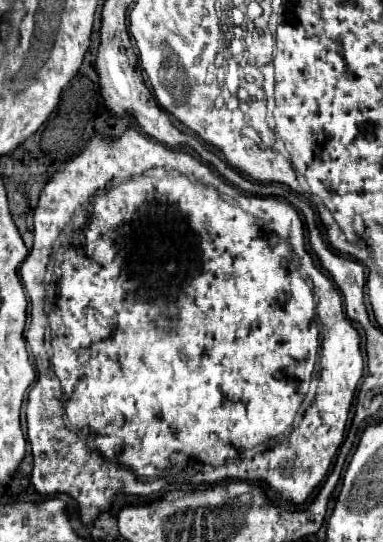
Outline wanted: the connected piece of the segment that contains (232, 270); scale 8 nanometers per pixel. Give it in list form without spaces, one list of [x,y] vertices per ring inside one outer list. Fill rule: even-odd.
[[[127,129],[125,133],[121,133],[121,137],[119,139],[123,139],[125,141],[125,145],[123,147],[119,147],[119,141],[115,141],[113,137],[105,137],[105,135],[99,135],[99,133],[95,133],[95,135],[91,135],[89,137],[89,141],[85,143],[85,147],[83,147],[83,151],[81,153],[77,153],[63,169],[59,169],[59,171],[55,171],[55,175],[45,183],[45,187],[43,187],[43,191],[41,191],[41,197],[39,197],[39,201],[37,201],[37,207],[35,207],[35,217],[33,217],[33,221],[35,221],[35,241],[33,241],[33,247],[31,247],[31,251],[29,251],[29,255],[27,255],[27,259],[23,261],[23,265],[21,265],[21,269],[19,269],[19,273],[21,273],[21,279],[23,279],[23,285],[25,285],[25,289],[27,289],[27,297],[29,297],[29,303],[31,303],[31,323],[27,325],[27,329],[25,329],[25,341],[27,341],[27,345],[29,345],[29,349],[34,357],[35,361],[35,368],[36,368],[36,382],[33,387],[31,387],[31,391],[29,391],[29,399],[27,399],[27,407],[25,407],[25,415],[27,415],[27,439],[31,437],[31,449],[33,449],[33,473],[31,473],[31,483],[33,483],[33,487],[35,487],[35,491],[39,493],[39,495],[55,495],[55,493],[65,493],[65,495],[69,495],[69,497],[73,497],[75,501],[77,501],[77,511],[79,511],[79,519],[81,519],[81,523],[83,525],[91,525],[103,511],[109,511],[111,509],[111,505],[113,505],[113,497],[117,497],[117,495],[135,495],[135,497],[145,497],[145,495],[151,495],[151,493],[155,493],[155,491],[161,491],[161,489],[165,489],[163,485],[163,481],[154,481],[157,479],[171,479],[172,477],[180,477],[184,476],[186,479],[186,484],[191,486],[197,486],[201,484],[207,485],[215,485],[215,483],[221,483],[221,481],[255,481],[255,483],[267,483],[269,485],[269,489],[273,489],[275,491],[275,495],[277,495],[277,499],[279,501],[285,501],[285,503],[293,503],[293,505],[303,505],[305,501],[307,501],[307,497],[313,493],[313,489],[323,481],[323,477],[327,475],[327,471],[329,471],[329,467],[331,467],[331,461],[333,461],[333,457],[335,457],[335,453],[337,453],[337,449],[339,449],[339,445],[343,443],[343,437],[345,437],[345,425],[347,425],[347,413],[349,413],[349,409],[351,409],[351,401],[353,401],[353,395],[355,395],[355,389],[357,389],[357,385],[360,384],[360,381],[364,375],[364,356],[361,353],[361,337],[359,337],[359,331],[351,325],[351,321],[345,317],[345,313],[343,313],[343,299],[341,299],[341,293],[337,291],[337,287],[333,285],[333,281],[321,271],[321,269],[317,269],[315,267],[315,263],[313,263],[313,259],[311,259],[311,255],[307,253],[307,247],[305,247],[305,235],[303,235],[303,223],[301,223],[301,219],[299,219],[299,215],[297,215],[297,211],[291,207],[291,205],[287,205],[287,203],[281,203],[281,201],[277,201],[277,199],[248,199],[245,196],[237,197],[235,195],[235,199],[233,199],[233,204],[227,203],[219,193],[217,193],[217,189],[215,187],[209,187],[207,183],[197,183],[197,177],[193,177],[193,173],[191,171],[205,171],[205,167],[209,167],[207,164],[205,165],[203,162],[198,161],[199,158],[194,158],[195,156],[191,155],[190,153],[180,150],[180,149],[169,149],[169,147],[165,147],[163,143],[159,143],[159,141],[145,141],[145,139],[149,139],[147,135],[143,135],[143,133],[139,133],[137,129]],[[281,225],[289,225],[288,235],[285,237],[279,237],[277,233],[287,233],[285,228],[282,228]],[[299,269],[303,269],[305,273],[307,273],[307,277],[309,277],[309,281],[313,283],[313,288],[311,291],[311,287],[309,287],[309,283],[305,283],[305,277],[299,273]],[[313,295],[317,295],[319,297],[319,303],[317,303],[317,319],[319,319],[319,323],[321,323],[321,373],[319,373],[319,383],[317,383],[317,395],[315,395],[315,399],[313,399],[313,405],[305,411],[305,415],[303,415],[303,419],[301,419],[301,423],[293,429],[293,421],[295,421],[295,415],[297,415],[297,411],[299,411],[299,407],[301,407],[301,403],[303,403],[303,399],[305,399],[305,395],[307,395],[307,391],[309,391],[309,379],[313,379],[313,373],[315,373],[315,363],[317,363],[317,357],[319,357],[319,329],[317,329],[317,319],[315,319],[315,313],[313,313]],[[65,407],[65,415],[67,415],[67,419],[69,419],[69,423],[73,425],[73,427],[77,427],[75,431],[77,431],[77,435],[85,435],[87,439],[87,445],[91,445],[93,449],[97,449],[99,453],[95,453],[95,451],[91,451],[87,445],[83,445],[83,441],[79,441],[79,437],[73,433],[73,431],[69,431],[67,427],[65,427],[65,423],[63,423],[63,409]],[[293,429],[293,433],[287,437],[287,441],[285,443],[279,443],[279,445],[275,445],[273,449],[267,449],[267,451],[263,451],[263,453],[259,453],[259,455],[255,455],[263,449],[271,445],[275,441],[275,439],[283,439],[283,435],[287,435],[289,431]],[[190,464],[190,470],[193,470],[193,475],[188,475],[187,472],[183,469]]]

